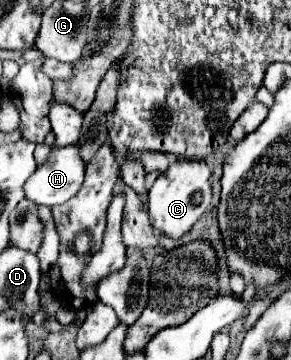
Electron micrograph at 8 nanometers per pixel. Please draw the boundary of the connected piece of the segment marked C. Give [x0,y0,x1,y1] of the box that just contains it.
[149,160,211,238]

